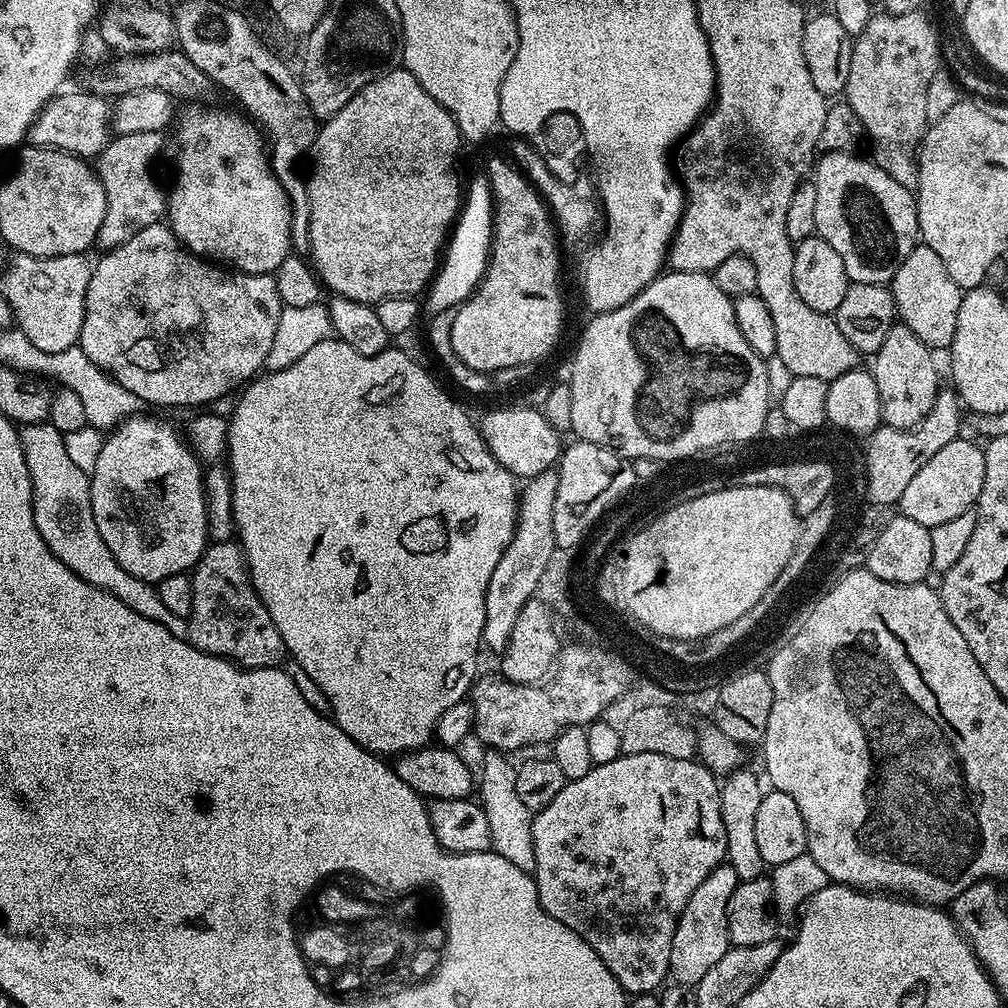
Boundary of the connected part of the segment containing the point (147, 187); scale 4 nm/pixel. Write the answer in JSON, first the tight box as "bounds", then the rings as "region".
{"bounds":[94,132,168,249],"region":[[[139,132],[138,134],[116,134],[94,158],[96,176],[106,190],[106,218],[96,235],[96,244],[101,249],[117,248],[122,242],[130,242],[134,234],[146,230],[146,226],[154,226],[165,219],[168,211],[168,198],[165,185],[160,185],[156,172],[152,167],[156,164],[156,155],[164,148],[164,132]]]}

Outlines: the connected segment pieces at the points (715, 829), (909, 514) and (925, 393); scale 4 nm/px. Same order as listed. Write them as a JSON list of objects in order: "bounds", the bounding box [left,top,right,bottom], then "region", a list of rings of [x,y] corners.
[{"bounds":[532,754,728,993],"region":[[[622,754],[614,758],[614,762],[593,764],[592,769],[582,774],[582,778],[567,781],[558,798],[554,798],[554,802],[550,802],[533,815],[532,837],[536,863],[534,879],[538,898],[544,909],[554,918],[558,918],[562,926],[570,926],[570,930],[574,930],[582,938],[586,938],[590,946],[594,946],[598,958],[606,962],[610,974],[614,974],[614,978],[623,986],[625,993],[655,993],[669,979],[670,942],[674,942],[674,930],[678,926],[678,918],[686,902],[690,902],[690,894],[694,894],[694,890],[702,886],[704,879],[714,869],[725,863],[728,855],[726,826],[722,826],[720,809],[720,784],[714,773],[699,759],[666,758],[666,754],[630,754],[629,756]]]},{"bounds":[898,438,986,528],"region":[[[958,438],[942,446],[913,480],[906,486],[898,505],[899,515],[918,522],[918,526],[933,528],[941,522],[951,522],[958,514],[966,514],[966,510],[974,507],[982,494],[982,482],[986,482],[986,458],[984,448],[972,440]]]},{"bounds":[870,322,942,428],"region":[[[899,322],[892,325],[890,334],[886,334],[886,342],[874,354],[876,360],[870,365],[874,382],[878,386],[878,398],[882,402],[883,423],[890,428],[912,428],[926,414],[930,414],[930,406],[934,406],[934,398],[942,387],[940,376],[936,373],[936,360],[933,349],[927,348],[910,330]]]}]

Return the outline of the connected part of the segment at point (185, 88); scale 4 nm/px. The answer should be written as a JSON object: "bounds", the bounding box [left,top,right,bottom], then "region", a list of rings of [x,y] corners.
{"bounds":[87,50,214,102],"region":[[[179,50],[152,52],[149,56],[121,55],[109,68],[98,69],[89,78],[87,87],[105,98],[119,98],[143,88],[154,88],[167,92],[177,101],[192,100],[188,102],[197,101],[194,99],[214,92],[212,79],[202,74],[202,70],[198,70],[198,66],[194,66],[194,62],[190,62],[190,58],[186,58],[186,54]]]}

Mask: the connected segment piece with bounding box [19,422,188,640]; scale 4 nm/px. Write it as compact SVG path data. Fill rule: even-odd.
M25 424L19 429L20 441L26 454L26 466L32 479L32 513L34 526L38 526L38 534L42 534L42 542L50 546L50 550L78 578L90 582L90 586L98 586L114 598L126 602L130 610L142 614L142 618L150 618L150 622L158 622L174 634L174 638L188 640L188 617L173 614L162 598L158 598L155 584L148 584L142 578L134 578L110 554L110 546L102 542L102 534L98 534L98 526L94 526L94 510L90 502L89 473L78 470L66 451L64 433L53 424Z

